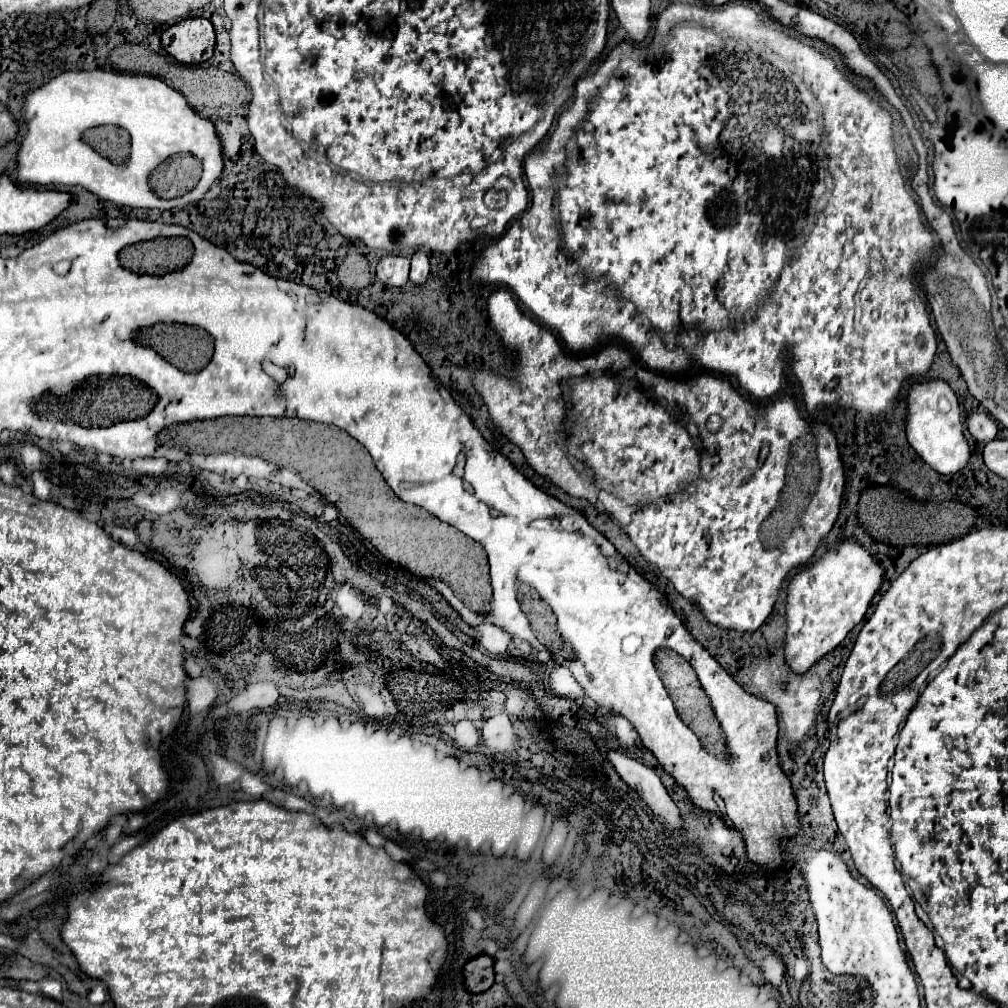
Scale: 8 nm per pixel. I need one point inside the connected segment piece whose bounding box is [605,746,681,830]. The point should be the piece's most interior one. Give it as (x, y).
(639, 777)

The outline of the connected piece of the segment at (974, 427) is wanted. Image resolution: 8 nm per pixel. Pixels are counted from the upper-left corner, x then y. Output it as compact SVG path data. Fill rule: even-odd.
M971 414L967 418L967 428L977 442L989 442L997 436L997 422L987 414Z

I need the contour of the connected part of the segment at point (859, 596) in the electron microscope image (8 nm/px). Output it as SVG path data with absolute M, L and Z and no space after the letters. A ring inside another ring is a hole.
M843 540L837 552L825 554L813 566L793 576L787 588L787 640L785 660L793 672L807 672L823 654L837 648L863 620L871 598L879 590L883 568L857 542Z

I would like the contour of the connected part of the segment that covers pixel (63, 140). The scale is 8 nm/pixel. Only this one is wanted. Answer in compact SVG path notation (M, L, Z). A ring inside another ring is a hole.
M101 68L67 70L25 94L23 118L27 134L21 140L17 162L11 172L17 184L81 186L117 206L173 210L201 200L223 170L221 142L215 126L195 114L183 94L155 76ZM101 124L121 126L131 134L131 156L125 164L113 164L81 140L83 130ZM179 152L189 152L201 160L203 176L199 186L173 200L157 198L147 178L157 164Z

